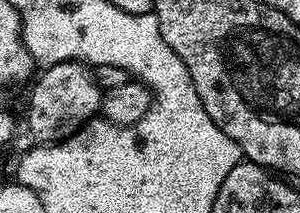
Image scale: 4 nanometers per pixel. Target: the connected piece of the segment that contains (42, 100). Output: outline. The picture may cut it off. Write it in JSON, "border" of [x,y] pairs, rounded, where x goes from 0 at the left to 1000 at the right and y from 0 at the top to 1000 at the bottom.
{"border":[[[207,286],[197,300],[167,305],[157,319],[147,319],[133,338],[137,362],[127,371],[127,362],[113,376],[113,390],[107,394],[107,427],[103,427],[103,455],[97,465],[97,512],[90,521],[90,568],[83,549],[83,577],[90,592],[90,577],[97,587],[97,615],[100,624],[117,643],[117,662],[130,667],[133,676],[180,676],[193,671],[210,657],[223,657],[230,643],[240,638],[253,620],[253,610],[267,606],[300,568],[300,559],[333,526],[333,512],[340,507],[340,460],[343,460],[343,427],[337,413],[330,413],[330,399],[320,390],[307,329],[273,291],[257,286]]]}

